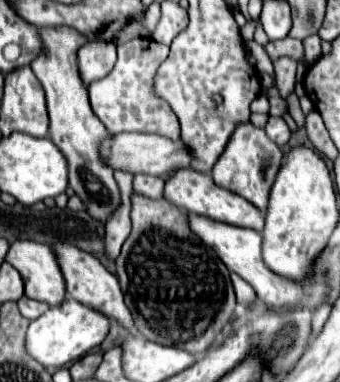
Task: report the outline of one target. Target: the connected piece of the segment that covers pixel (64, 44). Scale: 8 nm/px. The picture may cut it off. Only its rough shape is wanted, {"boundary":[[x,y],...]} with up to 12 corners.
{"boundary":[[43,28],[31,68],[69,186],[105,226],[121,192],[77,68],[87,38]]}

